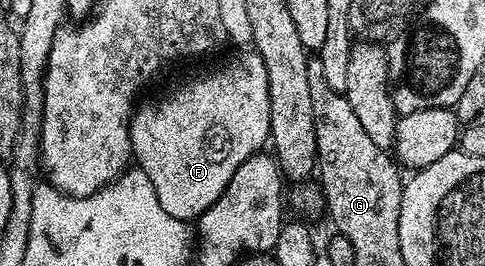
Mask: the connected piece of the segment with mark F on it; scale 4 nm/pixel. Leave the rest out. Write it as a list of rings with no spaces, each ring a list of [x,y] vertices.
[[[253,49],[183,84],[178,91],[171,92],[158,103],[138,106],[129,120],[132,158],[136,166],[147,173],[151,185],[155,185],[155,197],[159,197],[159,205],[163,205],[165,212],[186,221],[198,220],[205,210],[218,201],[239,165],[270,142],[270,129],[271,97],[267,85],[267,65],[263,65],[263,57]]]

